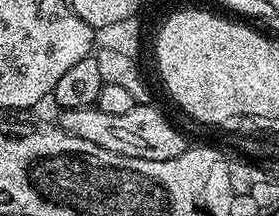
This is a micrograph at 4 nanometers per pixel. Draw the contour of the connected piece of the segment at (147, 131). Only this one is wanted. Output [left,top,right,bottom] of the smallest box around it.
[57,104,189,161]

